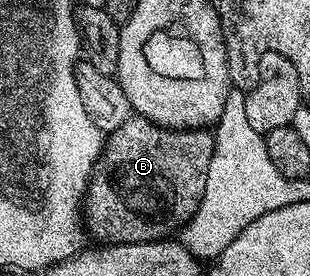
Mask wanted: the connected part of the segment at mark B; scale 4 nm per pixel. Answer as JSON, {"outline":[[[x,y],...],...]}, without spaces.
{"outline":[[[131,115],[118,130],[107,133],[104,146],[101,148],[96,164],[91,169],[91,175],[86,181],[86,191],[82,197],[82,216],[86,221],[86,228],[97,236],[97,241],[104,244],[148,244],[151,240],[162,240],[171,237],[172,232],[183,229],[192,220],[192,216],[198,210],[198,206],[204,197],[206,190],[206,178],[210,170],[210,162],[216,155],[216,137],[208,130],[177,130],[175,128],[163,128],[154,122],[150,122],[145,116]]]}

